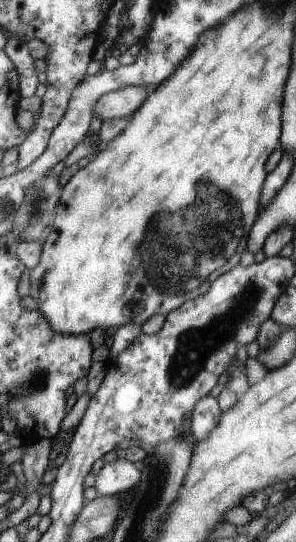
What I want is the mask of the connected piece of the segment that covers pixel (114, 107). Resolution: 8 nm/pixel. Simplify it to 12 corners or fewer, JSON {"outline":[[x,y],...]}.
{"outline":[[128,86],[106,92],[91,115],[101,121],[132,115],[147,95]]}

